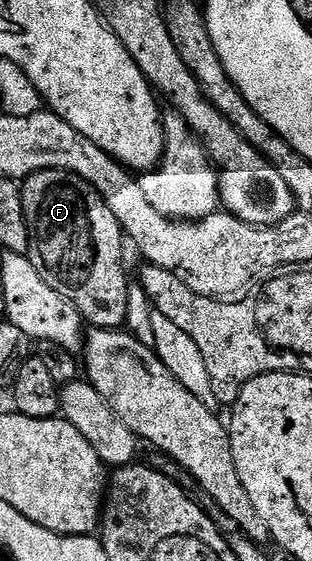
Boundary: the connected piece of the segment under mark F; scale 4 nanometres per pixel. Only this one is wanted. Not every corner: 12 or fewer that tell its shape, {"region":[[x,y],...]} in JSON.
{"region":[[82,177],[20,182],[29,262],[92,328],[121,329],[121,224]]}

